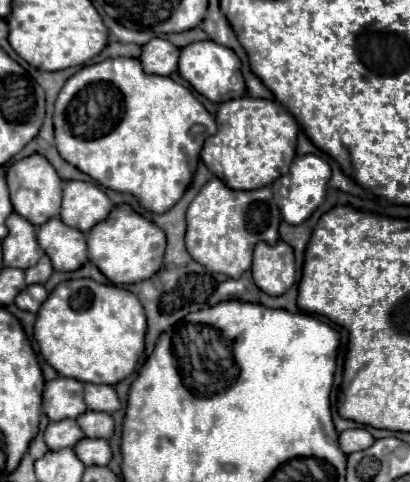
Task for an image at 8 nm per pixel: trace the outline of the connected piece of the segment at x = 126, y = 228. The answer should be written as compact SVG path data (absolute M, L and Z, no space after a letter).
M114 206L110 216L96 224L86 236L90 248L90 262L98 266L98 270L112 284L134 284L150 278L162 266L162 256L166 248L164 232L150 220L136 214L130 206Z

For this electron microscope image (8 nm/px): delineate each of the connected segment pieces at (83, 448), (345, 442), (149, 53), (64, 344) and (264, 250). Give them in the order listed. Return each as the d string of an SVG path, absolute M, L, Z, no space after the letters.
M82 438L76 446L74 446L76 456L82 460L84 466L106 466L112 460L112 450L110 444L106 440L90 440L90 438Z
M354 428L354 430L344 430L340 434L340 448L344 454L352 454L352 452L360 452L370 448L370 444L374 442L372 434L362 430L362 428Z
M152 38L148 44L142 46L142 68L146 74L170 76L178 68L178 54L180 50L164 38Z
M88 278L60 282L52 290L48 300L42 304L34 326L34 338L40 346L40 354L60 376L110 386L122 382L134 372L138 358L144 352L144 336L146 336L146 316L140 300L128 290L116 288L112 284L98 284Z
M282 240L276 246L256 244L252 278L262 292L282 296L296 280L292 248Z

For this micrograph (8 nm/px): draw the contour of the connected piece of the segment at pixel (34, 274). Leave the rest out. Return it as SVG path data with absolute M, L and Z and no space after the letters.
M42 256L42 260L34 266L34 268L28 268L26 270L26 284L44 284L50 274L52 274L52 264L50 264L50 258L48 256Z

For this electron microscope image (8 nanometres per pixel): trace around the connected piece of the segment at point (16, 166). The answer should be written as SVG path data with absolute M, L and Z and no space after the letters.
M32 154L24 160L14 162L8 172L8 190L10 190L10 200L14 210L26 218L28 222L32 222L34 226L44 224L50 218L56 218L60 214L60 202L62 202L62 180L56 174L54 166L40 154Z

